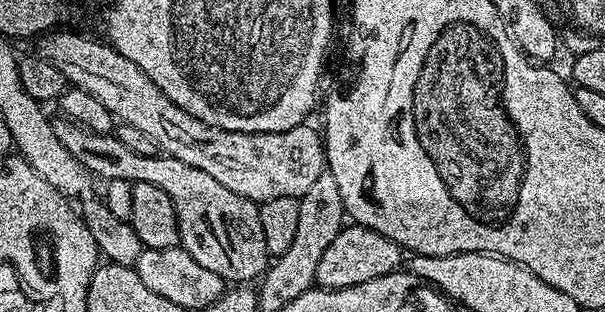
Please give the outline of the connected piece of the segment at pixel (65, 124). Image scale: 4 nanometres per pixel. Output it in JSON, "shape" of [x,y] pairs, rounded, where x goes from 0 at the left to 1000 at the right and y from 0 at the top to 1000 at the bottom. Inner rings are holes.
{"shape":[[[104,372],[94,378],[86,391],[89,436],[102,449],[109,487],[127,506],[147,558],[167,577],[210,571],[220,590],[261,590],[261,603],[281,628],[294,692],[298,788],[336,859],[357,872],[377,910],[415,907],[443,862],[446,817],[440,795],[440,756],[433,750],[425,651],[393,628],[393,615],[380,615],[374,590],[360,590],[360,577],[354,577],[347,551],[334,551],[334,538],[314,538],[314,526],[301,526],[301,513],[293,506],[258,494],[235,500],[235,487],[208,474],[190,426],[160,429],[131,391]]]}

